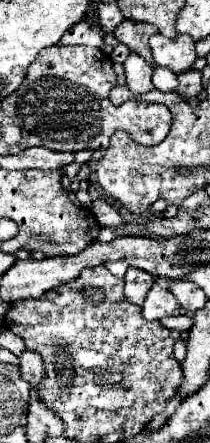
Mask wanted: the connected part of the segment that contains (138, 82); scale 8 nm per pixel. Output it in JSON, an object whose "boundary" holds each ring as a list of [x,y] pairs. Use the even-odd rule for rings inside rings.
{"boundary":[[[130,54],[124,62],[124,74],[126,74],[126,84],[134,94],[144,94],[154,88],[152,84],[152,64],[148,64],[142,56]]]}

